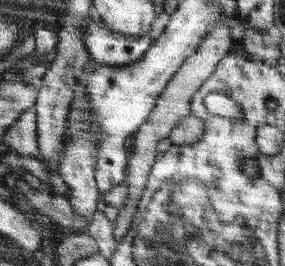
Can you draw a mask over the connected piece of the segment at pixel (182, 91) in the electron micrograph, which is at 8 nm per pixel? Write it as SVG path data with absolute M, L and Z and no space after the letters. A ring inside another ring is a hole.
M218 23L214 29L208 31L208 34L202 39L202 43L197 51L185 60L185 63L181 65L181 69L170 79L169 85L162 91L161 96L157 99L157 103L153 107L149 119L147 119L144 125L138 130L133 140L134 151L132 151L132 157L130 157L130 169L126 174L126 183L129 192L124 207L119 209L117 219L113 222L114 241L120 241L131 229L139 200L148 181L148 175L151 173L153 164L159 156L156 149L156 147L158 147L158 141L169 136L174 127L181 122L181 119L190 115L191 111L189 107L192 105L193 96L197 94L201 86L210 76L214 75L221 60L228 56L230 47L232 47L232 39L230 39L228 27L226 27L224 23Z

